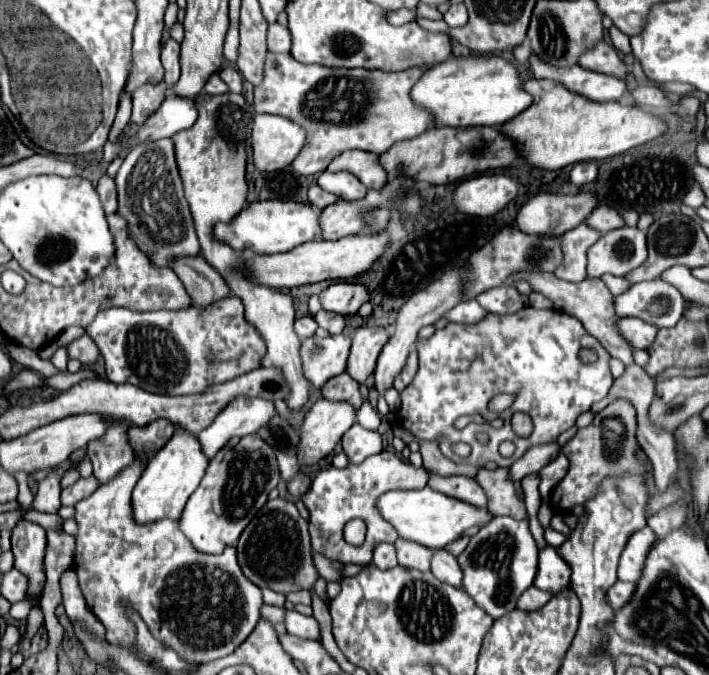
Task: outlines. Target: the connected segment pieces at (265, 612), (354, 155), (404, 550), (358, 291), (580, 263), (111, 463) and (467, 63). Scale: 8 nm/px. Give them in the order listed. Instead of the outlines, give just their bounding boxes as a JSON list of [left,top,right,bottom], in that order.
[[261,604,285,634],[329,150,387,188],[395,538,433,572],[319,282,369,316],[555,222,601,282],[87,424,133,484],[413,54,533,126]]

